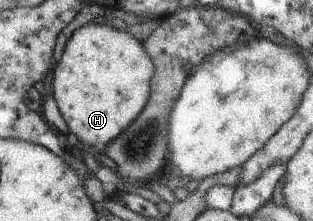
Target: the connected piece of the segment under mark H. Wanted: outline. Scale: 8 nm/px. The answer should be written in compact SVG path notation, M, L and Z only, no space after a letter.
M87 22L75 29L66 40L60 60L52 66L46 82L58 111L70 131L70 138L80 147L102 152L104 145L116 137L144 107L149 94L149 81L155 64L139 42L128 30L118 30L108 25Z

